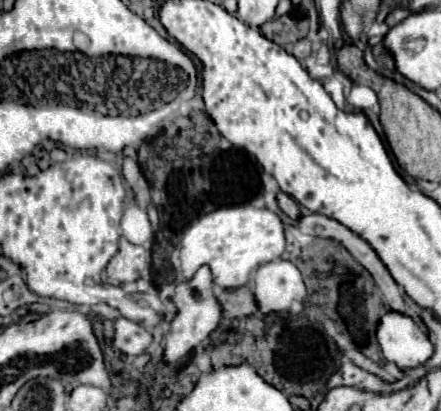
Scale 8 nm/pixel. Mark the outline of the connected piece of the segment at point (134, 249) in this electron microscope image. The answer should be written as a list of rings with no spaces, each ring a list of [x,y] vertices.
[[[120,237],[120,249],[108,263],[106,273],[108,273],[108,277],[112,277],[116,281],[132,283],[148,267],[150,267],[150,251],[146,251],[140,245],[132,245],[128,239]]]

